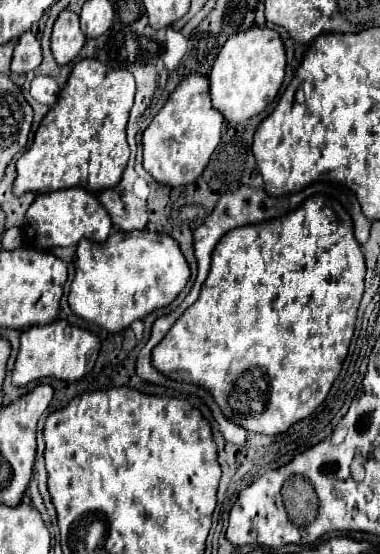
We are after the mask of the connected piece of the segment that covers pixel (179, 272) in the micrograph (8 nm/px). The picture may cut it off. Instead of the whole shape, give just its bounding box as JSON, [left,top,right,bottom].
[71,230,189,332]

